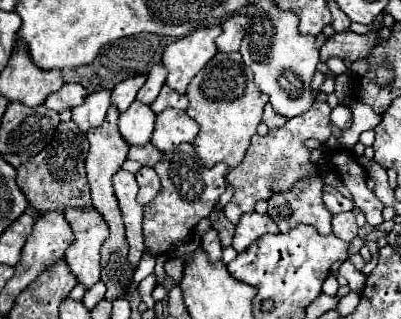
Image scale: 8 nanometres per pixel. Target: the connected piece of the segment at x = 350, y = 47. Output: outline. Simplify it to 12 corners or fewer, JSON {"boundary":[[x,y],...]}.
{"boundary":[[332,34],[320,48],[320,60],[358,60],[376,40],[370,34]]}

